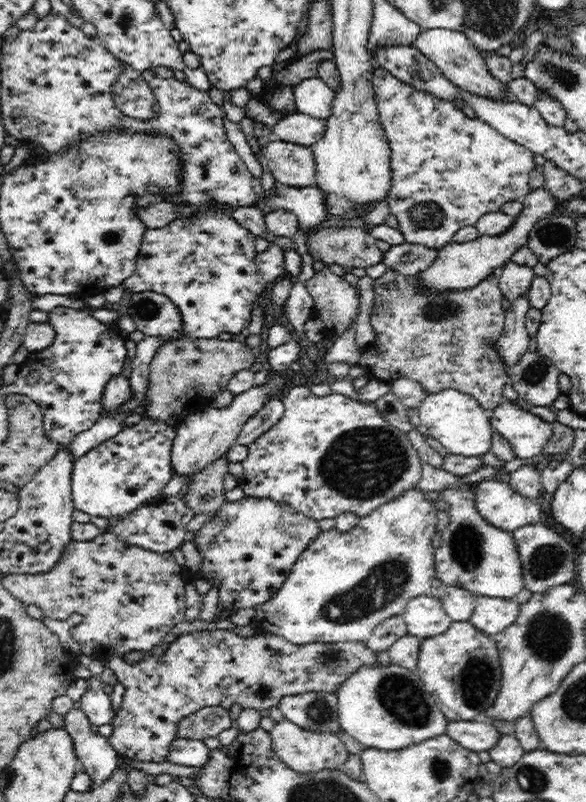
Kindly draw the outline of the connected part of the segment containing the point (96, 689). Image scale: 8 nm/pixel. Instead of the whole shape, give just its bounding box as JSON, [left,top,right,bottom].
[77,676,115,728]

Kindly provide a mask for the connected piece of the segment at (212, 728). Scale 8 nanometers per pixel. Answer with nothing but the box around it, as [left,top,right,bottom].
[176,706,232,740]

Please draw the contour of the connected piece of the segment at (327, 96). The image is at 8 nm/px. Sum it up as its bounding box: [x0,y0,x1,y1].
[293,76,335,120]

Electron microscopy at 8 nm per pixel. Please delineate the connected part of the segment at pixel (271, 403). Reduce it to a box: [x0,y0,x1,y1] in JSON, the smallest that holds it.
[237,396,284,446]

